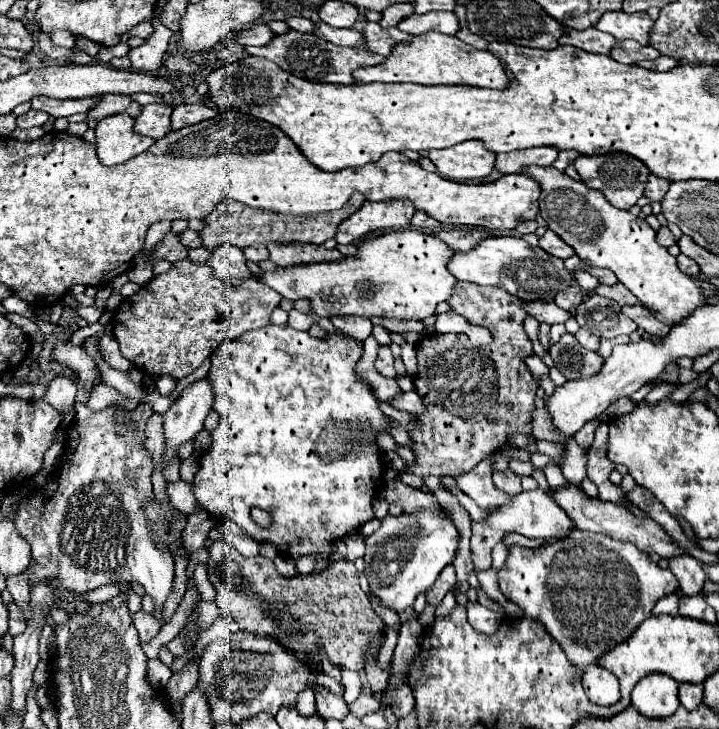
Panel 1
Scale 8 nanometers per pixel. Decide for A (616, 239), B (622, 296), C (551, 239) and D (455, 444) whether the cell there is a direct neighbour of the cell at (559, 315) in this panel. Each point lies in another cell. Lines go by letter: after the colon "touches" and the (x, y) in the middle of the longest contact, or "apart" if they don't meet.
A: apart
B: apart
C: apart
D: touches (524, 309)

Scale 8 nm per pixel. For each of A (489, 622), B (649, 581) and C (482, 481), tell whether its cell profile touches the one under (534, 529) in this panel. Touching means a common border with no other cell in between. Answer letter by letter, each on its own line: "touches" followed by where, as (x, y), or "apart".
A: apart
B: touches (568, 534)
C: touches (497, 507)

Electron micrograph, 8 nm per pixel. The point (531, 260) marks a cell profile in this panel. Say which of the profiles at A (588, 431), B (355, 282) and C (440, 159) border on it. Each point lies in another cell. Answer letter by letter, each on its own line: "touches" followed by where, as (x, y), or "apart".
A: apart
B: touches (448, 269)
C: apart

